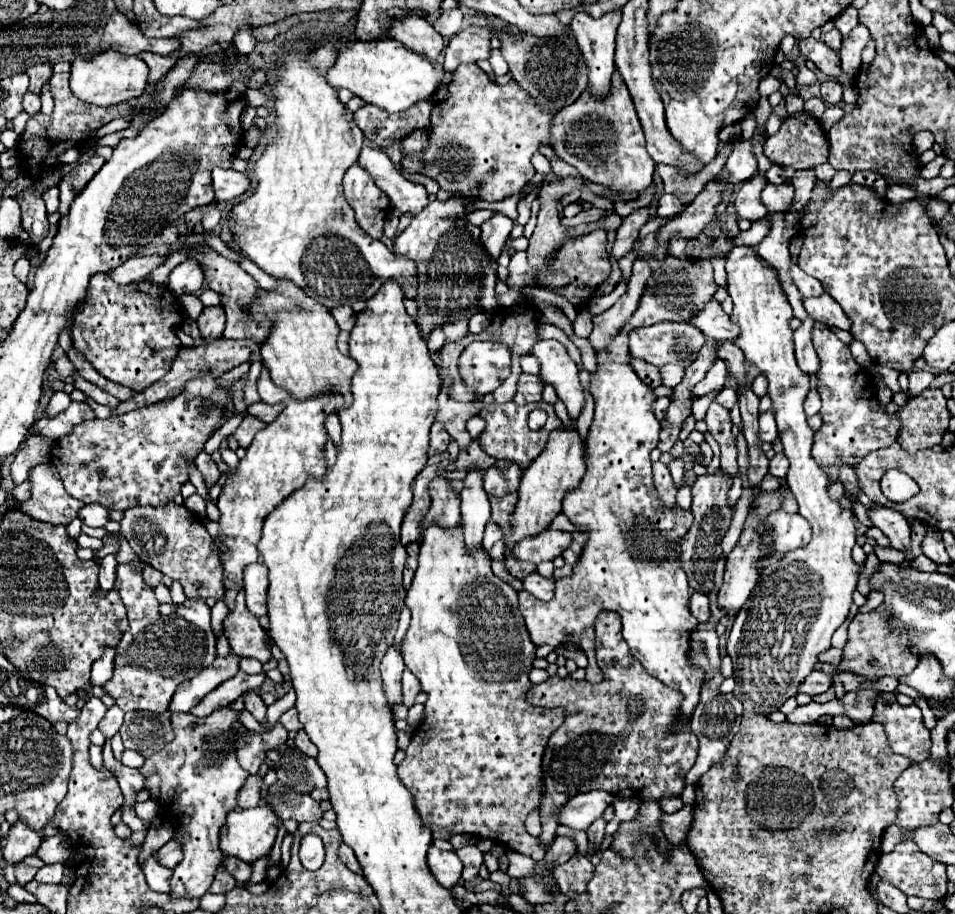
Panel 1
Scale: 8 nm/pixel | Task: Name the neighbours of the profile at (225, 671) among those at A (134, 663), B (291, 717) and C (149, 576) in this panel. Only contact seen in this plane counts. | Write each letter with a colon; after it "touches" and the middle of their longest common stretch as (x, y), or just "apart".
A: touches (189, 678)
B: apart
C: apart

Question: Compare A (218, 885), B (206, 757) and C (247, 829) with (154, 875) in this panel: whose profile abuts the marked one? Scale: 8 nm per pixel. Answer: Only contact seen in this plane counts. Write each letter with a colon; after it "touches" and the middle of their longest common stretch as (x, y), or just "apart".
A: apart
B: touches (170, 880)
C: apart

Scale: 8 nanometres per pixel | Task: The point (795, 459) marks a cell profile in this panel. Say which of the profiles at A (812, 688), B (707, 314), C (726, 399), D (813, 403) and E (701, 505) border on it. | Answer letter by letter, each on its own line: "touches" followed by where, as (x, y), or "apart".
A: touches (803, 680)
B: touches (738, 324)
C: apart
D: touches (803, 403)
E: apart

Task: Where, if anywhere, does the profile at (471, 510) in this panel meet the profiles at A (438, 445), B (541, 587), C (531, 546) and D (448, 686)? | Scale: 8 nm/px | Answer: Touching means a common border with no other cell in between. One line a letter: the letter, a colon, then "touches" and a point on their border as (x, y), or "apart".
A: apart
B: apart
C: apart
D: touches (464, 538)

